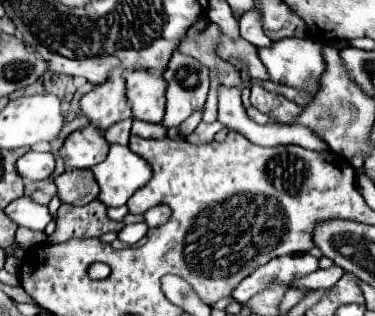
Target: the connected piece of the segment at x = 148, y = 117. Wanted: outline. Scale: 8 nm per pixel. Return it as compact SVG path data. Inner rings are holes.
M147 70L127 72L125 96L131 104L135 120L143 122L161 122L165 106L165 82L161 74L151 74Z

